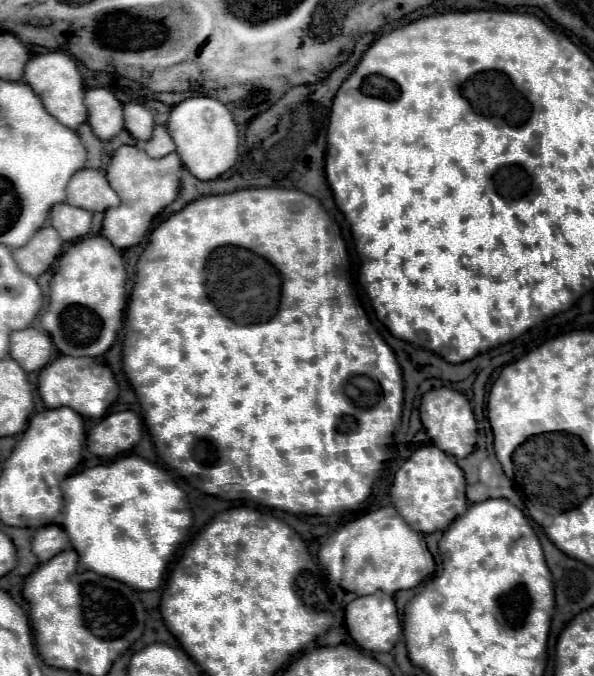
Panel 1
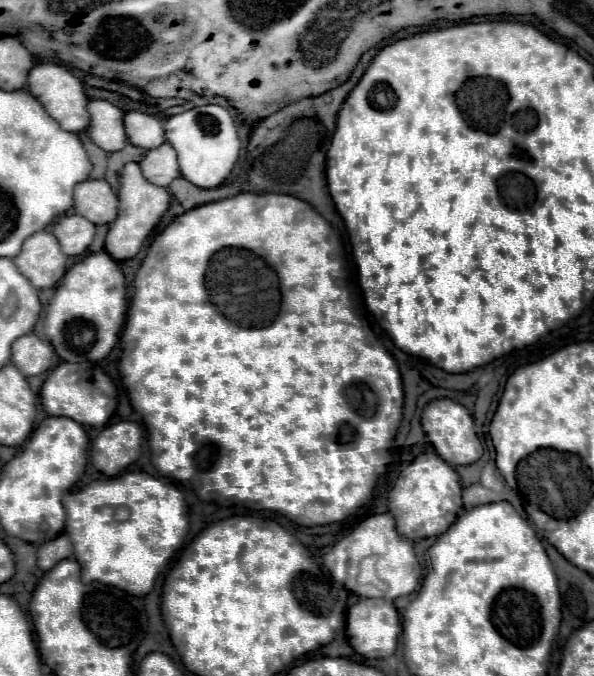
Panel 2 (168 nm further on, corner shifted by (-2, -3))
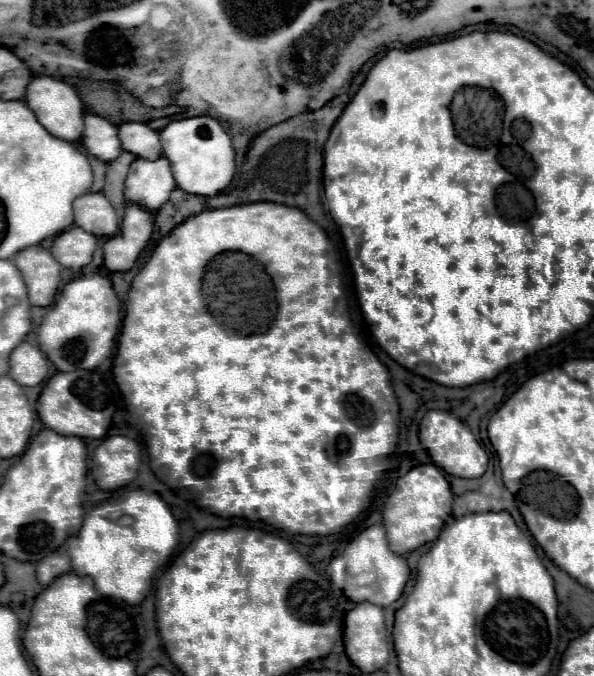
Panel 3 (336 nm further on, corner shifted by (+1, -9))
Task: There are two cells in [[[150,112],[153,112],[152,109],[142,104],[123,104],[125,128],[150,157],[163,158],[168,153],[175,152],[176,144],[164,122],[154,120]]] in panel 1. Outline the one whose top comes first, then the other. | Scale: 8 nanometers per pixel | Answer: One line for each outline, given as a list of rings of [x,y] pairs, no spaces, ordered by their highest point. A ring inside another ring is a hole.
[[[128,102],[123,104],[124,124],[132,138],[137,142],[145,142],[151,138],[157,119],[152,117],[152,109],[142,104]]]
[[[157,122],[152,130],[151,138],[138,144],[150,157],[155,159],[163,158],[168,153],[175,152],[176,149],[176,144],[174,144],[164,122]]]

